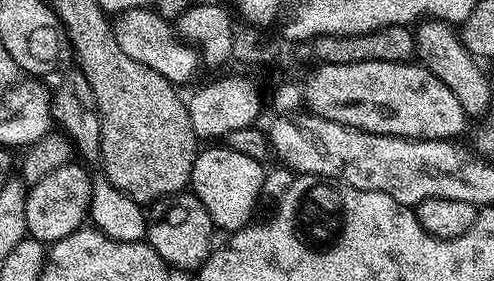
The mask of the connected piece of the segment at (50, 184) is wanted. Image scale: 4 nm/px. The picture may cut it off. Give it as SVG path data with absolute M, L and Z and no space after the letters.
M69 164L58 168L58 172L50 172L50 176L46 176L29 189L26 200L27 237L51 244L70 236L85 225L92 209L94 178L76 165Z

